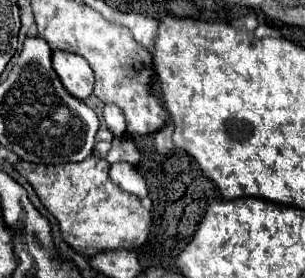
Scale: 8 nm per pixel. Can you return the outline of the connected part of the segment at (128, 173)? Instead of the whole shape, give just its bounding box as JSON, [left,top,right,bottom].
[110,161,148,197]

